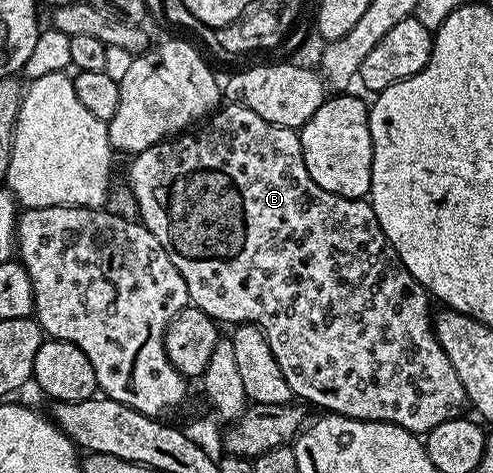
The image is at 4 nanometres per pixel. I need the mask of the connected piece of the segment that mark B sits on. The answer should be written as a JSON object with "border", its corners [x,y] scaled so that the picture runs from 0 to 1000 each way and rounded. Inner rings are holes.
{"border":[[[458,218],[424,241],[391,277],[371,277],[274,323],[266,340],[272,342],[264,349],[260,397],[280,433],[278,457],[286,474],[300,488],[308,488],[316,505],[325,505],[325,522],[341,531],[341,548],[357,556],[357,573],[373,581],[385,643],[444,683],[460,679],[460,689],[467,691],[527,691],[527,700],[535,700],[535,717],[544,717],[544,734],[552,734],[552,751],[560,751],[560,767],[568,767],[568,784],[576,784],[576,801],[584,801],[584,818],[592,818],[598,841],[615,850],[631,848],[661,873],[682,873],[690,882],[712,882],[724,890],[785,890],[787,896],[819,903],[842,920],[872,915],[876,903],[892,903],[892,894],[909,894],[909,886],[925,886],[947,871],[941,810],[933,810],[925,776],[917,776],[909,751],[901,751],[901,734],[892,734],[880,706],[876,660],[872,662],[876,636],[864,609],[832,579],[828,564],[819,564],[811,539],[803,539],[748,423],[692,416],[673,404],[657,404],[657,395],[649,395],[649,387],[641,387],[641,378],[625,370],[613,292],[598,275],[544,260],[544,252],[527,252],[519,235],[503,235],[503,226],[493,222]]]}

